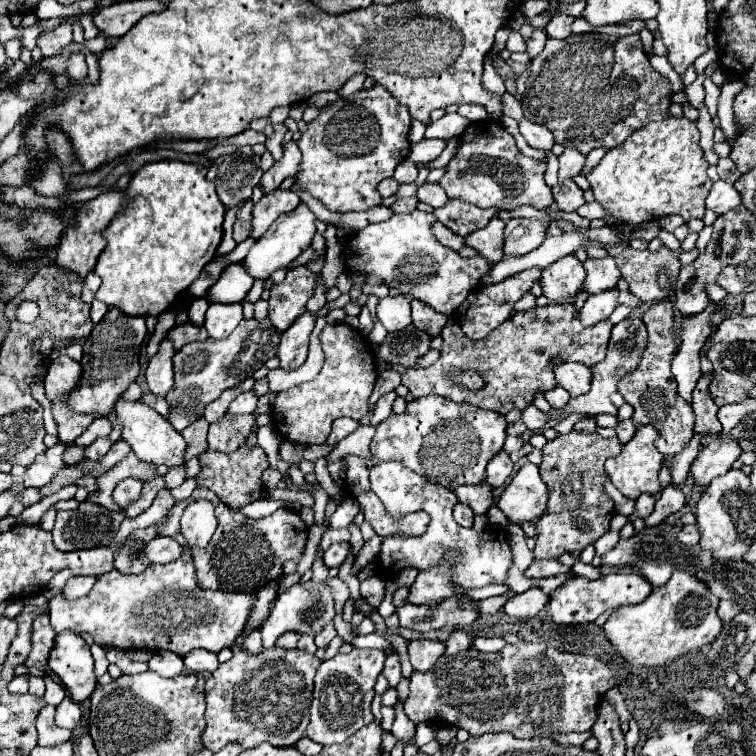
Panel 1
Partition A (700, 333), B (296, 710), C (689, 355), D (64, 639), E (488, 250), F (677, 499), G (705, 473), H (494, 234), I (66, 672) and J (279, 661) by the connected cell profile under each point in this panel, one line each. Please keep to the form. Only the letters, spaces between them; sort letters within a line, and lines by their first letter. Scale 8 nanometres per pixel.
A C
B J
D I
E H
F
G

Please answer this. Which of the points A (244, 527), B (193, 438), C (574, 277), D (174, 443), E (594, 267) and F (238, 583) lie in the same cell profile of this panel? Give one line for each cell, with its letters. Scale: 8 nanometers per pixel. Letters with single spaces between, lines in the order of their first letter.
A F
B
C
D
E

